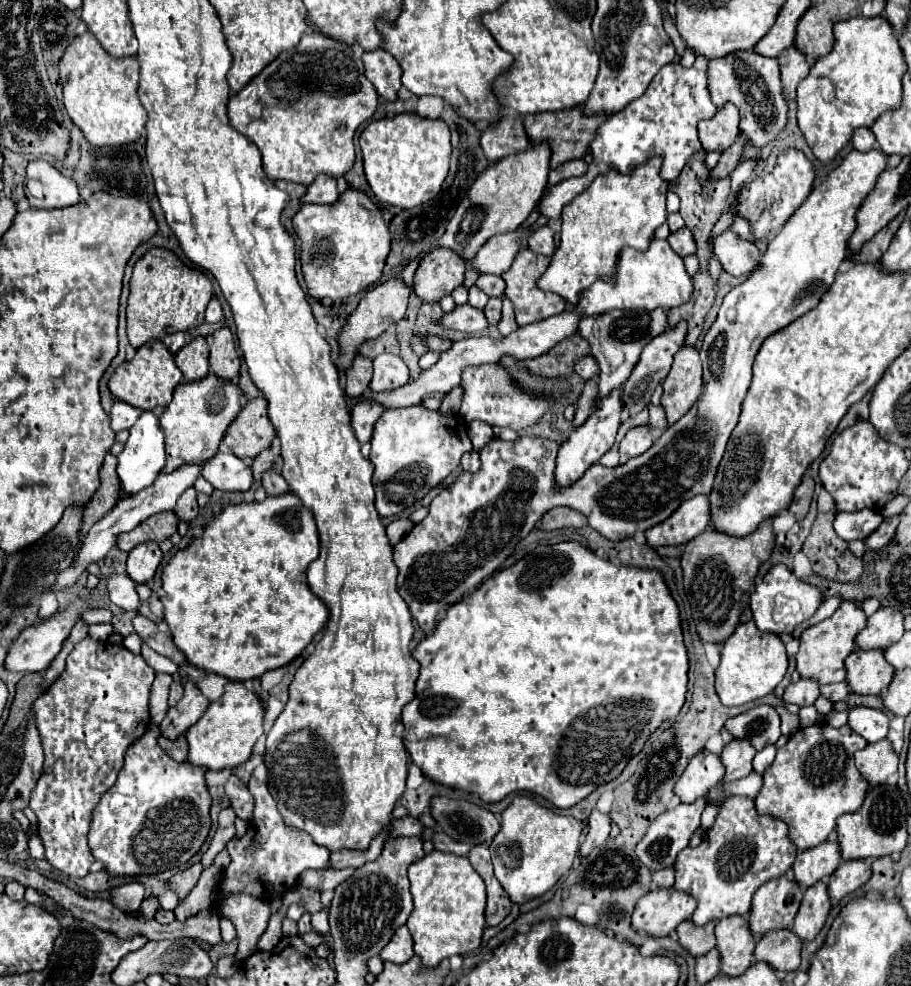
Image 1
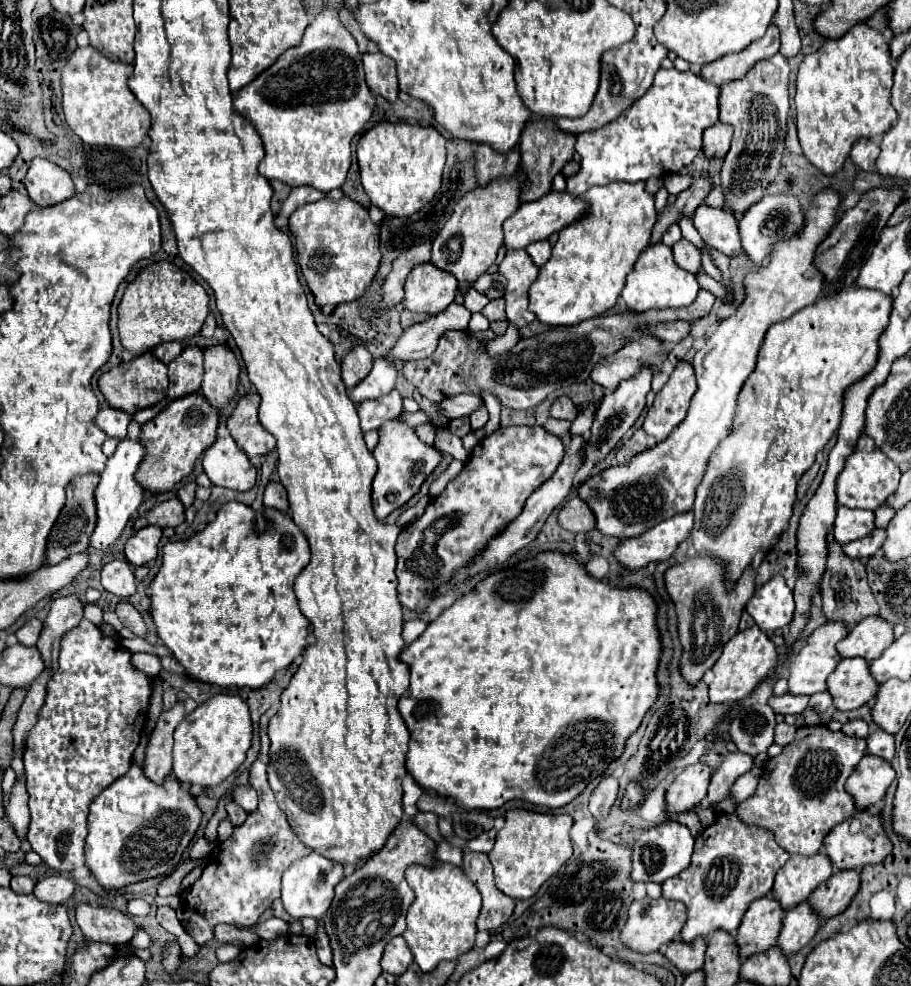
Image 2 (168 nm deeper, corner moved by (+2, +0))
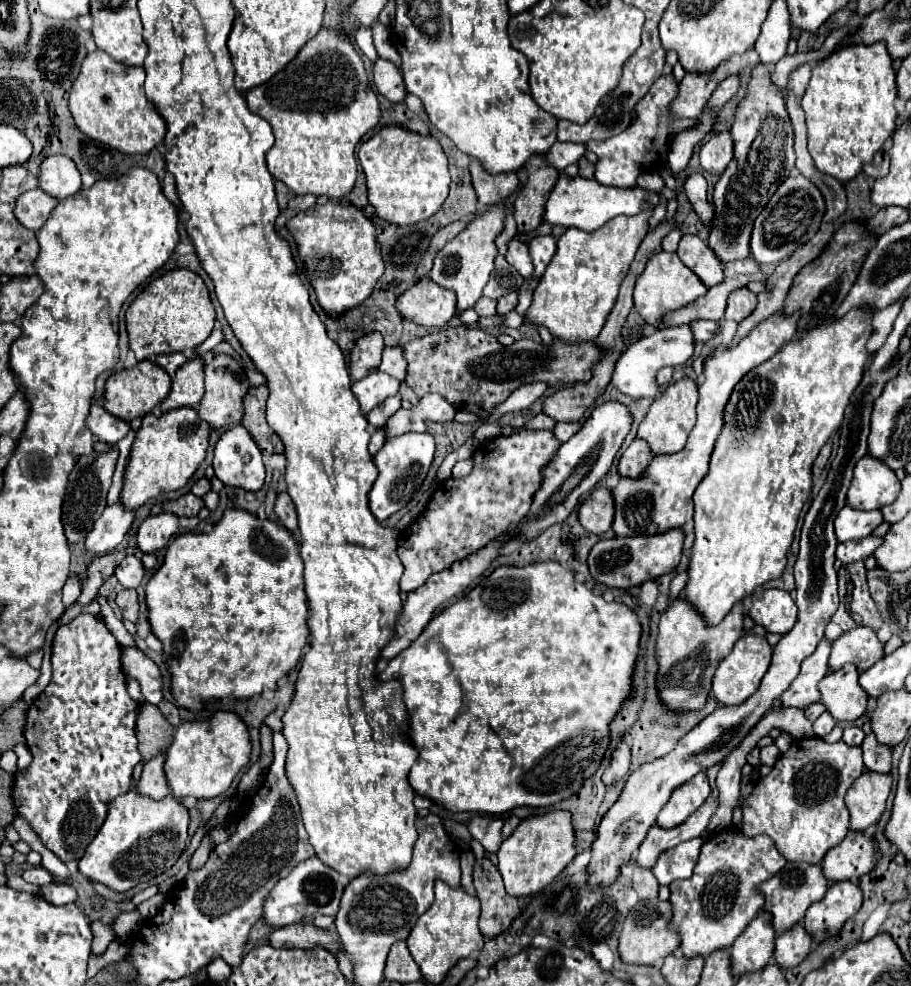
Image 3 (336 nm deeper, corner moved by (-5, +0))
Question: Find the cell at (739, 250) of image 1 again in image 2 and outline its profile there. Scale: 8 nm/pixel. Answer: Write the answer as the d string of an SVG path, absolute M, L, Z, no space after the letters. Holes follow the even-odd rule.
M701 204L697 206L691 220L703 242L713 246L715 250L721 250L727 256L733 256L735 250L741 250L737 220L731 212Z

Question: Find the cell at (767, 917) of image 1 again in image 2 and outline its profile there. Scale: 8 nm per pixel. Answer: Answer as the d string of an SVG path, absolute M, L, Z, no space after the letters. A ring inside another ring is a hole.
M765 896L755 900L737 928L735 944L739 948L739 956L749 958L773 948L777 944L783 914L785 912L775 904L775 898Z

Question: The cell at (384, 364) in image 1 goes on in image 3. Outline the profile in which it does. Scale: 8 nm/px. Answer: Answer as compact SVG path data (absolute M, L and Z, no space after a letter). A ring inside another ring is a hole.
M376 370L376 372L368 374L366 378L352 384L352 392L354 392L356 400L360 402L360 408L364 414L368 414L374 406L384 402L388 396L398 394L398 388L400 388L400 382L394 380L392 376L386 376L380 370Z

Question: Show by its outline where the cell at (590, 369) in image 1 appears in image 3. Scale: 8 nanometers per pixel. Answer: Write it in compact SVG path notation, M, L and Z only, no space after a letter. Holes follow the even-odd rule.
M674 326L674 328L658 328L654 334L648 334L634 344L630 344L618 358L610 384L616 386L622 394L632 398L656 398L660 394L660 386L656 382L656 372L664 366L684 364L694 352L694 338L690 326Z

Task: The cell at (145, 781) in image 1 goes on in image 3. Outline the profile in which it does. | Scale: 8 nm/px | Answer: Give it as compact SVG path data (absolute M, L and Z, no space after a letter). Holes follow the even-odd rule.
M132 780L130 792L110 802L108 816L78 862L78 870L86 878L116 892L126 892L136 884L150 882L158 874L170 870L186 850L188 824L190 814L180 800L174 800L174 796L150 800L136 790L136 780Z

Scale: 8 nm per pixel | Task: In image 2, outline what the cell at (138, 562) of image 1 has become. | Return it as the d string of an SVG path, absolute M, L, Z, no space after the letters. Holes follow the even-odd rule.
M147 524L145 528L137 530L127 542L125 542L125 556L133 566L143 566L157 558L159 540L161 540L163 528L157 524Z

